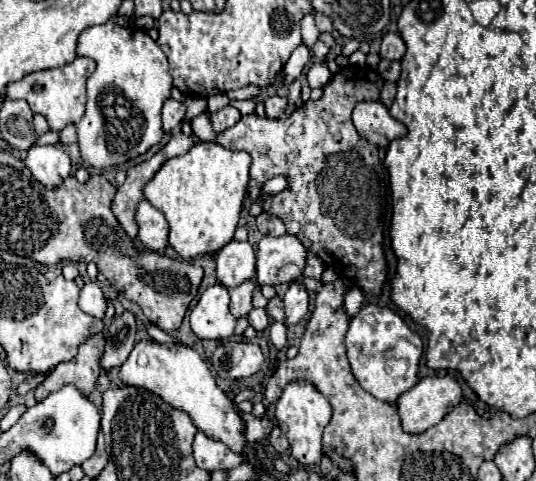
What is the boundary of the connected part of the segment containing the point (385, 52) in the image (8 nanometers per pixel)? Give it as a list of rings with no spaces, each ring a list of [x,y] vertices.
[[[388,33],[382,39],[382,47],[380,47],[380,57],[388,59],[388,61],[400,61],[406,53],[406,45],[402,41],[402,37],[398,33]]]

